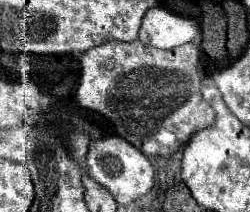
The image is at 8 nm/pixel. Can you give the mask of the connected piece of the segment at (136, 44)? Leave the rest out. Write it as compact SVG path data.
M138 39L132 43L106 41L88 49L80 65L80 85L76 89L80 107L104 115L116 133L148 159L172 157L194 133L212 127L216 121L214 109L200 93L198 43L164 51L144 45Z

